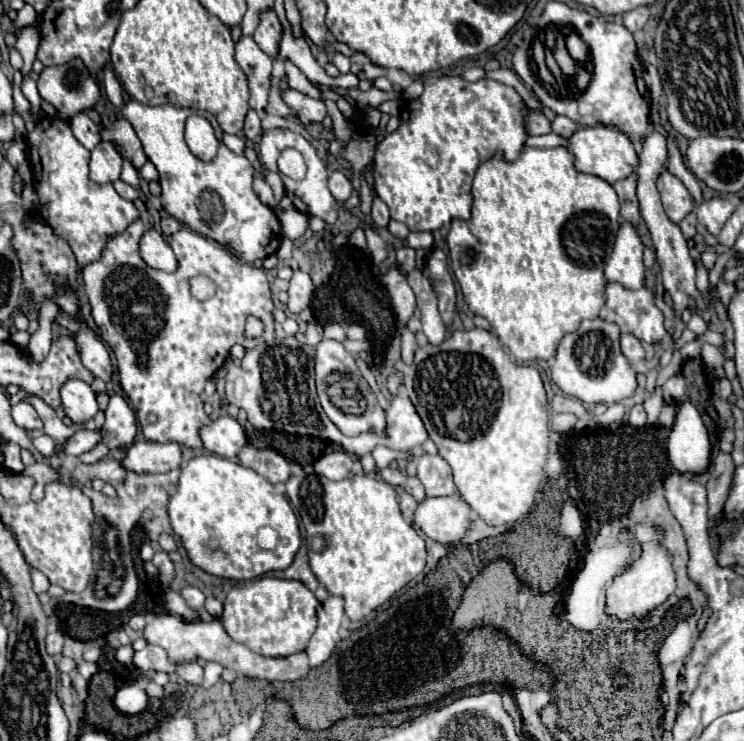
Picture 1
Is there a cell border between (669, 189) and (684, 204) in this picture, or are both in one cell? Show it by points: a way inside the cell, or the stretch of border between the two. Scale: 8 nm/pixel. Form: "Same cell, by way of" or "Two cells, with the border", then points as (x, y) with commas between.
Same cell, by way of (675, 198)

